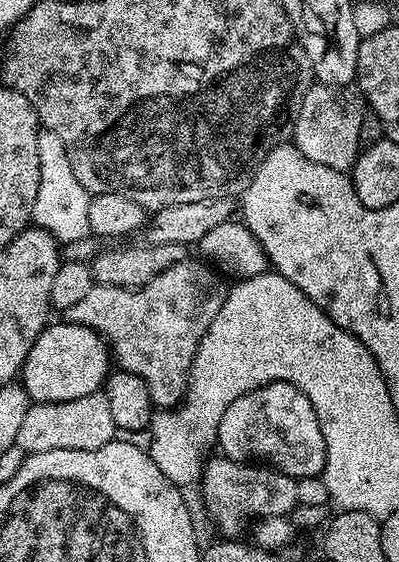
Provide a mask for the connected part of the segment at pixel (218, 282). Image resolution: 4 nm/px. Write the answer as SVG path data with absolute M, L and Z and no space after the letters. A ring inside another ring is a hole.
M196 262L171 265L142 287L94 283L80 301L63 312L68 322L90 327L92 331L105 336L116 366L127 373L135 373L135 377L145 382L157 409L172 409L184 400L185 391L189 388L189 370L199 349L199 341L203 341L211 321L215 321L215 313L219 313L225 300L226 280L212 266Z

